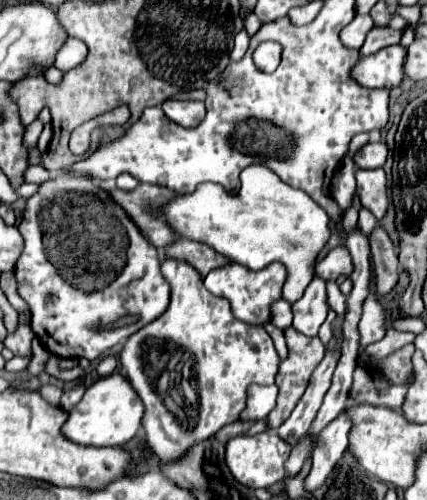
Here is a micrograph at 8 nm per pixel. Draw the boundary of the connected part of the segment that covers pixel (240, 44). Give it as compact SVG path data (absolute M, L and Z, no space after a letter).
M241 31L241 33L235 37L235 49L231 51L231 59L233 59L233 61L239 61L239 59L245 55L247 47L249 47L249 35L247 35L247 31Z

